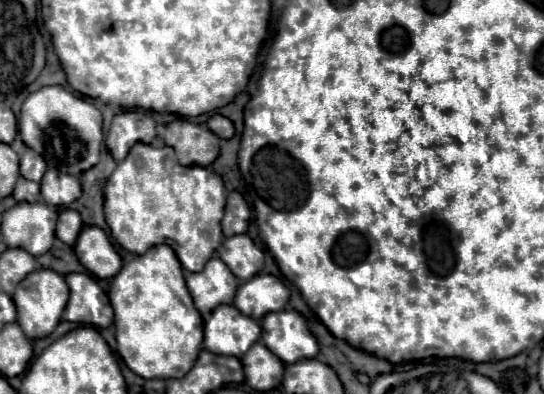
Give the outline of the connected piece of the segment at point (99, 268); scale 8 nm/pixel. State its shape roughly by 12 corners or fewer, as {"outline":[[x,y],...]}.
{"outline":[[84,227],[74,251],[98,279],[122,267],[100,227]]}

